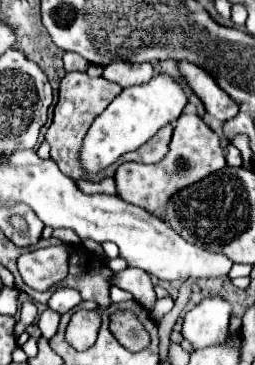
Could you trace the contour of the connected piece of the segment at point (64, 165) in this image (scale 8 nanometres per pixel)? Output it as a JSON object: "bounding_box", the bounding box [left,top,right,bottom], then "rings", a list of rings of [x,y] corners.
{"bounding_box":[45,73,123,181],"rings":[[[67,73],[61,79],[59,85],[59,101],[55,105],[55,115],[53,115],[53,123],[47,129],[45,139],[51,145],[51,159],[59,165],[59,169],[71,177],[73,181],[85,179],[87,173],[83,173],[83,169],[79,167],[77,161],[77,153],[81,147],[81,139],[85,137],[89,125],[93,123],[93,119],[121,93],[123,89],[117,83],[111,83],[103,77],[89,77],[87,73]]]}

